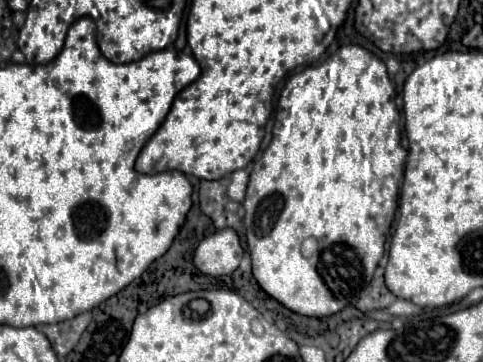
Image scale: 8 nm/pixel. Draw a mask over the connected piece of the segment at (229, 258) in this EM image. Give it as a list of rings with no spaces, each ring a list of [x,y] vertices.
[[[221,229],[209,237],[205,237],[193,255],[195,267],[211,277],[229,275],[239,267],[243,257],[243,247],[239,243],[239,235],[233,229]]]

